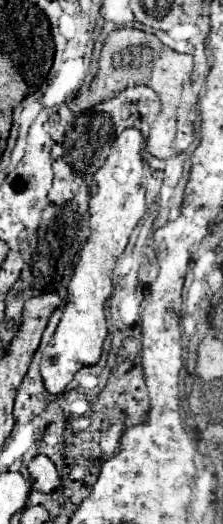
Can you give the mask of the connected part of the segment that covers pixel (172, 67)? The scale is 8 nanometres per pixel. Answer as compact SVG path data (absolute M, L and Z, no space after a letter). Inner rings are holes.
M119 28L119 30L113 30L105 40L105 46L103 46L101 58L99 58L99 70L97 70L87 94L75 96L69 102L69 108L73 112L83 112L83 110L89 110L89 108L101 104L103 100L117 96L127 86L145 84L159 94L161 112L163 112L161 118L157 120L157 124L151 128L151 134L147 138L147 150L155 158L171 158L175 152L175 148L169 146L171 130L175 128L175 110L179 106L183 86L189 84L189 80L191 80L191 72L193 72L193 56L171 50L169 46L161 44L161 40L155 34L147 34L137 28Z

